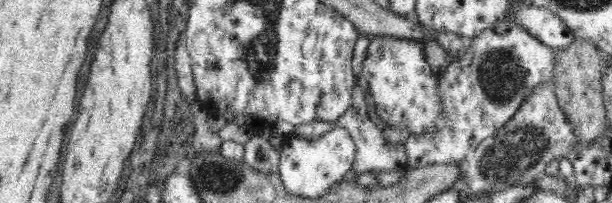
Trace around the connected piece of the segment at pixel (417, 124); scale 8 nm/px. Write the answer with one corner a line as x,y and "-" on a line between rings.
371,36
362,62
361,75
369,83
369,91
373,94
375,111
387,127
408,132
410,136
438,136
447,128
446,97
442,85
439,85
440,75
434,73
428,65
423,44
417,39
396,38
395,36

